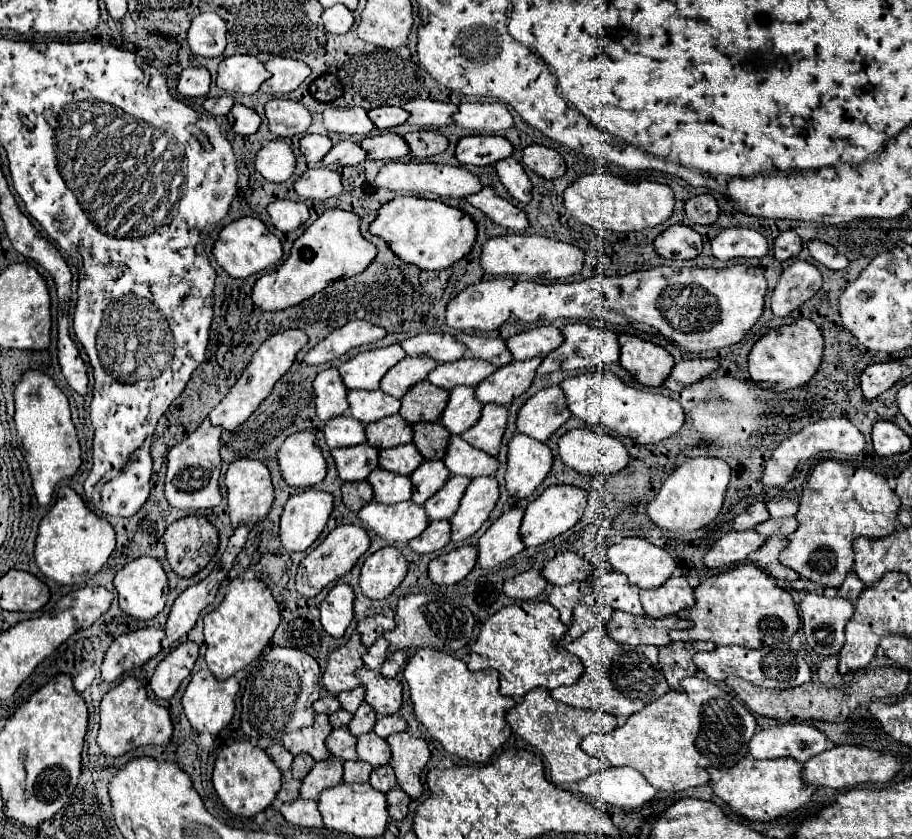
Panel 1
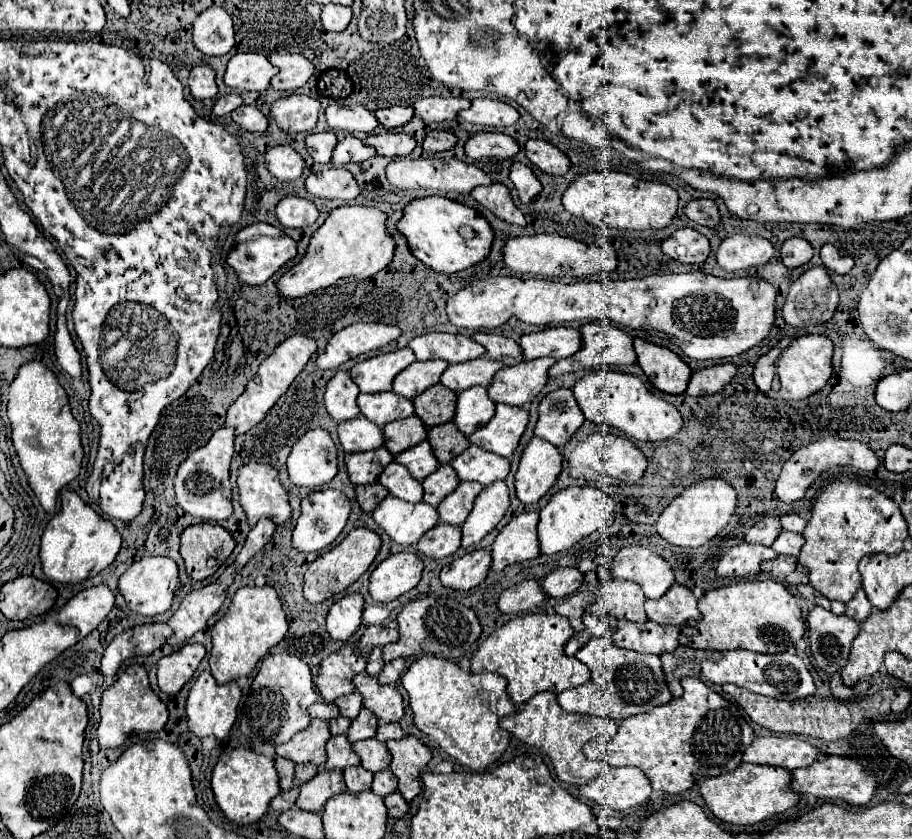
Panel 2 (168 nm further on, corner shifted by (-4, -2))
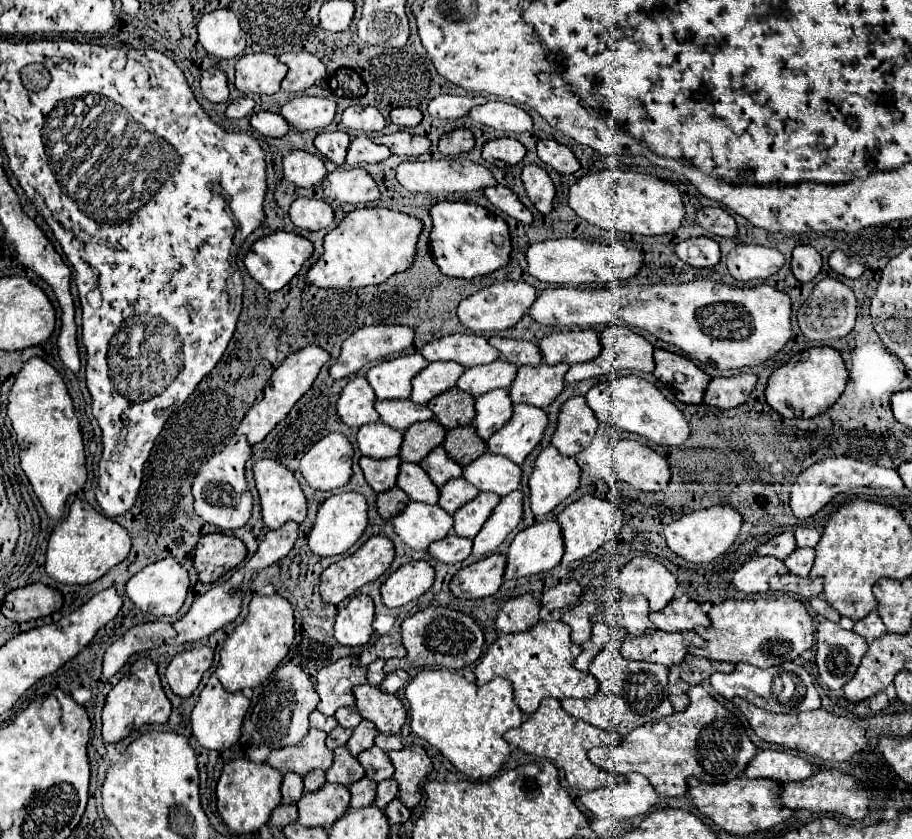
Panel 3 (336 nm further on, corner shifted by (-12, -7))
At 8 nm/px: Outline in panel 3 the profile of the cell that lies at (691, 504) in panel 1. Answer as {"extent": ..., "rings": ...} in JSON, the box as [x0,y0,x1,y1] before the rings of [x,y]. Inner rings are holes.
{"extent":[664,506,742,564],"rings":[[[710,506],[710,508],[696,510],[692,514],[682,516],[678,520],[674,520],[672,524],[668,524],[664,528],[664,538],[666,538],[666,544],[670,546],[670,550],[676,552],[680,558],[700,564],[700,562],[710,562],[716,556],[724,554],[734,544],[738,532],[740,532],[740,524],[742,524],[742,516],[736,508]]]}

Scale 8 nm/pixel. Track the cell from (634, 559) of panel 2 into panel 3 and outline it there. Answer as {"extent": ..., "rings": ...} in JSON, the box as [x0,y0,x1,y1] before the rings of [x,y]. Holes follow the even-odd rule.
{"extent":[616,556,678,610],"rings":[[[640,556],[630,560],[616,578],[618,588],[626,596],[644,596],[650,602],[650,610],[662,610],[676,594],[678,582],[664,564],[654,558]]]}

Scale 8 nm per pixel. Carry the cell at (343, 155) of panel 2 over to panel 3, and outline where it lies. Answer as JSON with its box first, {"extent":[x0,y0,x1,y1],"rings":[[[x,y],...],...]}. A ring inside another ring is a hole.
{"extent":[346,136,392,166],"rings":[[[356,136],[348,146],[346,164],[348,166],[362,166],[362,164],[372,164],[372,162],[382,162],[390,154],[392,152],[386,146],[374,144],[368,136]]]}

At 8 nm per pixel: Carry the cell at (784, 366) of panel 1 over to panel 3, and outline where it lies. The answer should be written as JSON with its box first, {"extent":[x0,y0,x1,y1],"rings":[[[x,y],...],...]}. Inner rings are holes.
{"extent":[766,346,848,418],"rings":[[[826,346],[808,348],[794,354],[784,366],[776,368],[770,374],[768,386],[766,386],[766,402],[782,416],[814,418],[840,398],[840,394],[844,392],[846,380],[848,380],[848,372],[838,350],[826,348]]]}

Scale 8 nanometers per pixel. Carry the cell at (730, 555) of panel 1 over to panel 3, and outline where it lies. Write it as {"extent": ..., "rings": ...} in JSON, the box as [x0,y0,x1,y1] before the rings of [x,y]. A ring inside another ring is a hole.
{"extent":[732,556,786,594],"rings":[[[756,556],[738,568],[732,576],[732,584],[744,594],[764,594],[768,590],[768,580],[776,574],[786,574],[784,562],[772,556]]]}

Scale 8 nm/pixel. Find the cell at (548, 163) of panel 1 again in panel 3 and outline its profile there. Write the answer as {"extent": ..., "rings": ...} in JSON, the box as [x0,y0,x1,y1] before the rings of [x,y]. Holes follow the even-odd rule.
{"extent":[536,140,580,174],"rings":[[[540,140],[536,150],[538,150],[538,158],[544,164],[552,166],[558,174],[574,174],[580,168],[572,150],[554,140]]]}

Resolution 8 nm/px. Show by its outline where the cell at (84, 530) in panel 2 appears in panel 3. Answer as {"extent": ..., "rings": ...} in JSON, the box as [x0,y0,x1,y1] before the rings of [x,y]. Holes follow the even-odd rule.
{"extent":[46,500,130,584],"rings":[[[74,500],[66,520],[62,520],[50,540],[46,552],[46,572],[62,584],[90,584],[102,578],[112,566],[120,564],[130,552],[130,534],[114,520],[102,516],[84,500]]]}

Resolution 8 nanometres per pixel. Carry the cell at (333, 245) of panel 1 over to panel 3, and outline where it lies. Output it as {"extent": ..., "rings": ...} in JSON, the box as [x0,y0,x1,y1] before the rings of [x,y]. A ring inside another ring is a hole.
{"extent":[306,208,422,288],"rings":[[[356,208],[326,234],[324,254],[308,270],[306,280],[318,288],[362,288],[382,284],[392,274],[410,268],[422,224],[418,218],[386,210],[386,208]]]}

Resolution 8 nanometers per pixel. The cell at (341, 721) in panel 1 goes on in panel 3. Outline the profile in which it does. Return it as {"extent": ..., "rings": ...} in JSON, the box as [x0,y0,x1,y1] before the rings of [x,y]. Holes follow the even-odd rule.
{"extent":[326,726,352,750],"rings":[[[336,726],[336,728],[328,734],[326,744],[328,744],[330,750],[336,750],[338,746],[344,746],[344,744],[350,740],[350,736],[352,736],[352,730],[348,730],[348,728],[344,728],[344,726]]]}

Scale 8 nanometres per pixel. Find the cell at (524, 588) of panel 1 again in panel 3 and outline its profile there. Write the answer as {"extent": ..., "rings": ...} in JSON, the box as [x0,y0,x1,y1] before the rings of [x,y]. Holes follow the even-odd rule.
{"extent":[496,594,540,634],"rings":[[[532,594],[510,598],[496,618],[496,628],[504,634],[508,632],[524,632],[538,622],[540,602],[534,600]]]}

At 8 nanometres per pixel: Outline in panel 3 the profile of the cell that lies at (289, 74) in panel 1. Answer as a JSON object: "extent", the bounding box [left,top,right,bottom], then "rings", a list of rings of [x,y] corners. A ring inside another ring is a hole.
{"extent":[278,52,326,92],"rings":[[[308,52],[282,54],[278,60],[288,66],[288,74],[282,80],[282,90],[304,92],[326,76],[326,66]]]}

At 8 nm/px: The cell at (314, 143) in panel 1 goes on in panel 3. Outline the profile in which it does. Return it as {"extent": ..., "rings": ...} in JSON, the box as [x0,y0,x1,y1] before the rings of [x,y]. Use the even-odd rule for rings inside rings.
{"extent":[314,132,350,166],"rings":[[[322,132],[314,138],[314,146],[328,158],[332,160],[336,166],[344,164],[346,158],[346,150],[350,144],[350,136],[348,132]]]}

